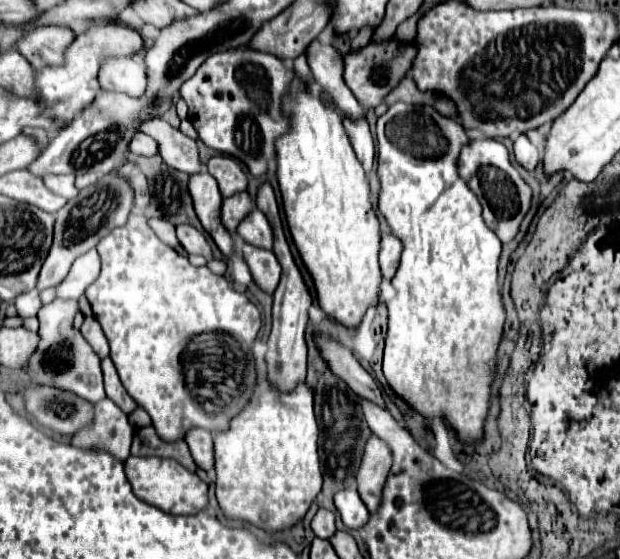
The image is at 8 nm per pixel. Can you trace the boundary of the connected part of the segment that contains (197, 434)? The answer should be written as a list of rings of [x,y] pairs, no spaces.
[[[193,428],[193,430],[189,430],[185,442],[189,444],[189,450],[191,450],[195,464],[205,472],[213,470],[215,462],[213,462],[213,438],[211,438],[211,434],[207,434],[201,428]]]

